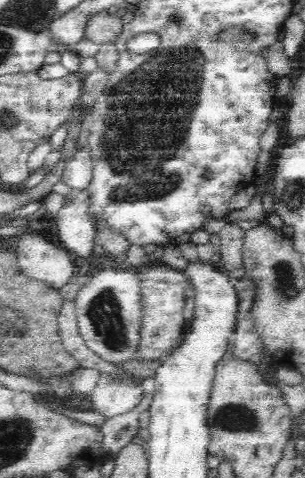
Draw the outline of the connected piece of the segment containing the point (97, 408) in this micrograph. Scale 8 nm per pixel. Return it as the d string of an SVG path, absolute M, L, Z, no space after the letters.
M101 375L97 386L90 394L95 414L103 420L111 420L139 404L142 387L141 383L135 383L130 377L121 382L113 382Z

